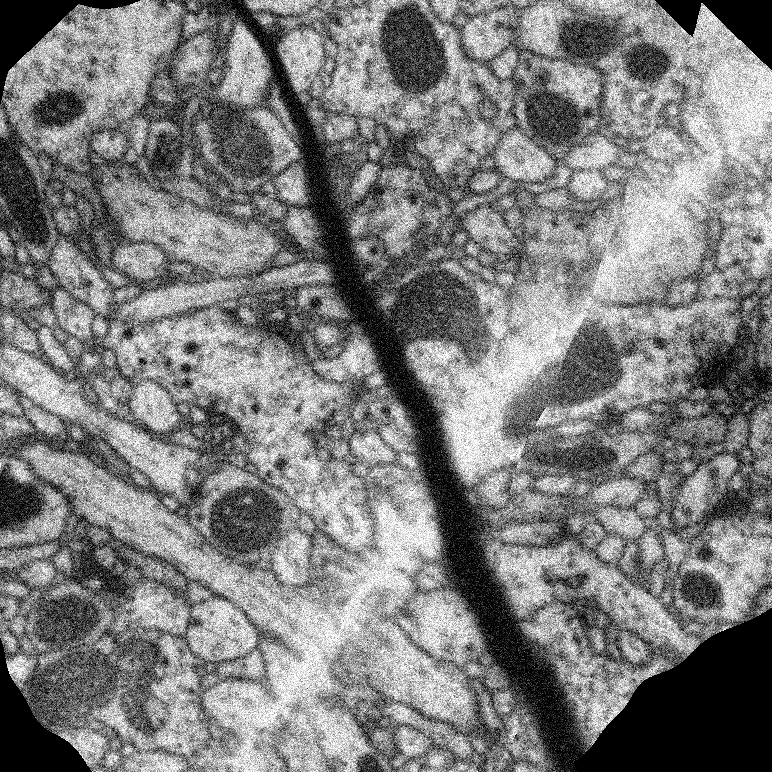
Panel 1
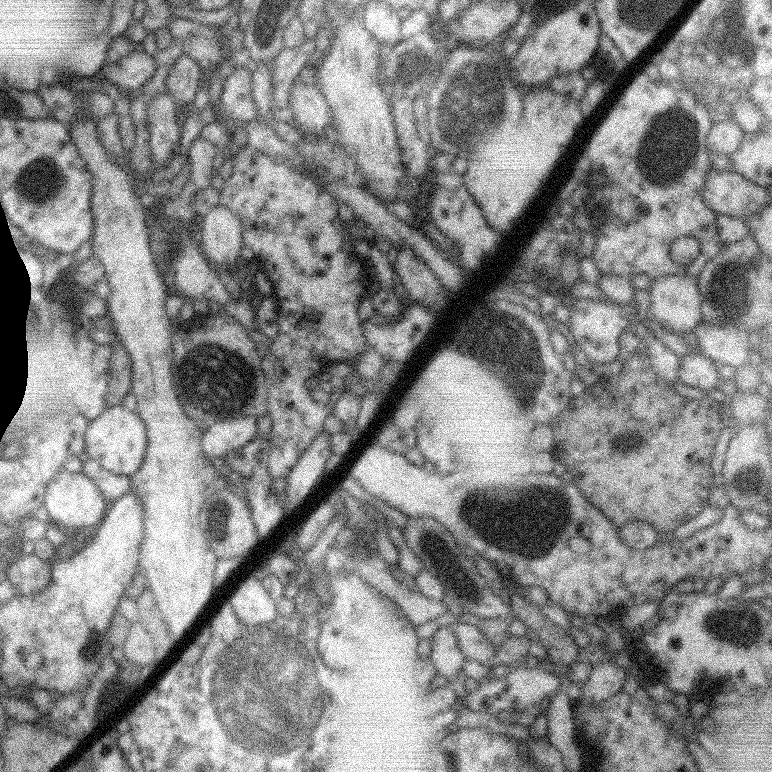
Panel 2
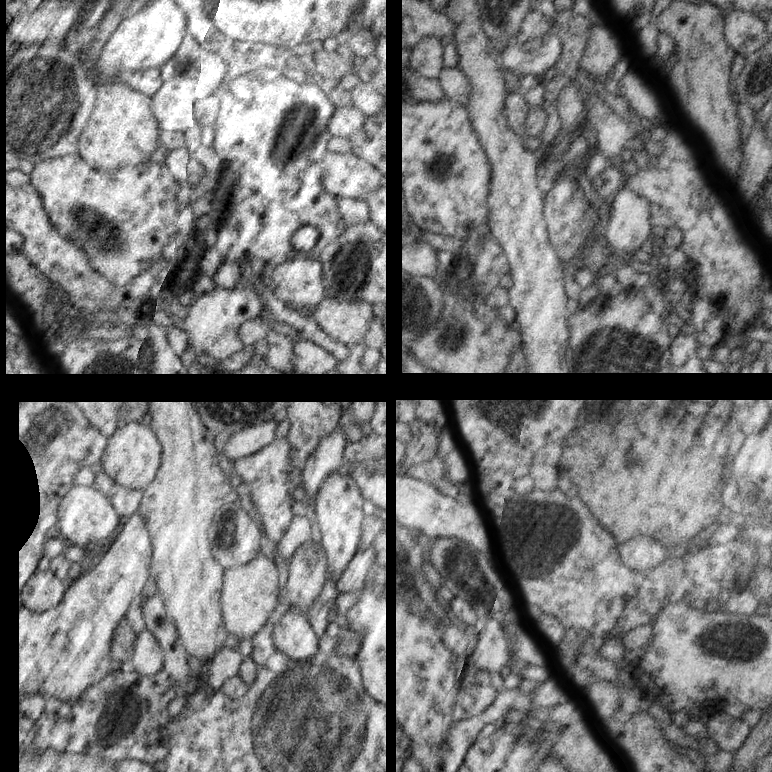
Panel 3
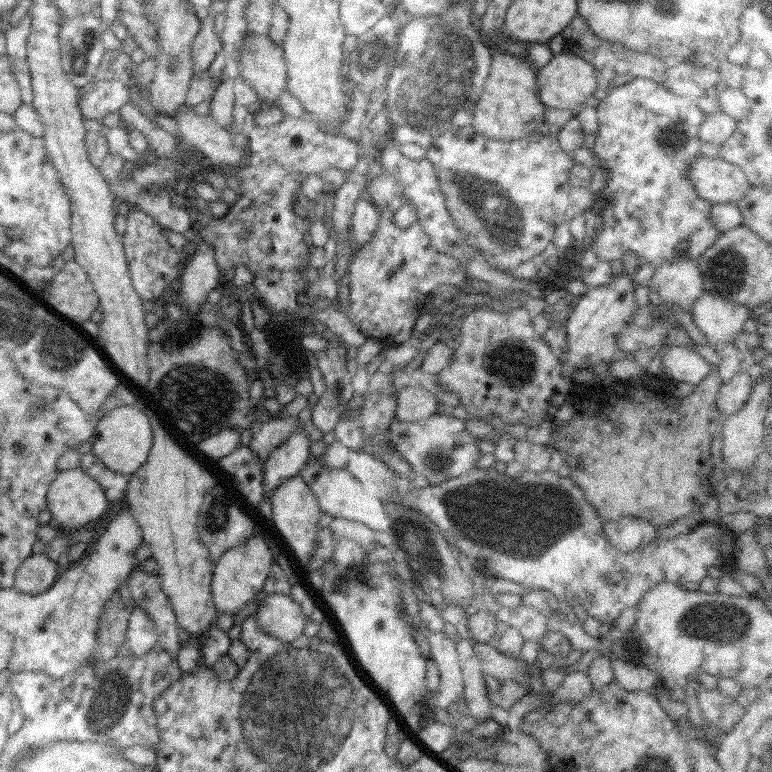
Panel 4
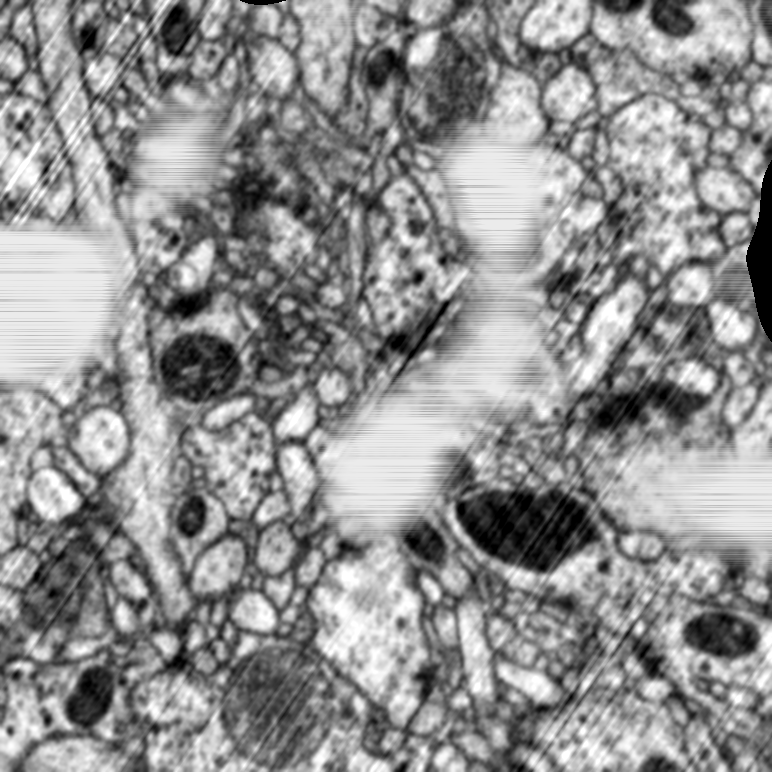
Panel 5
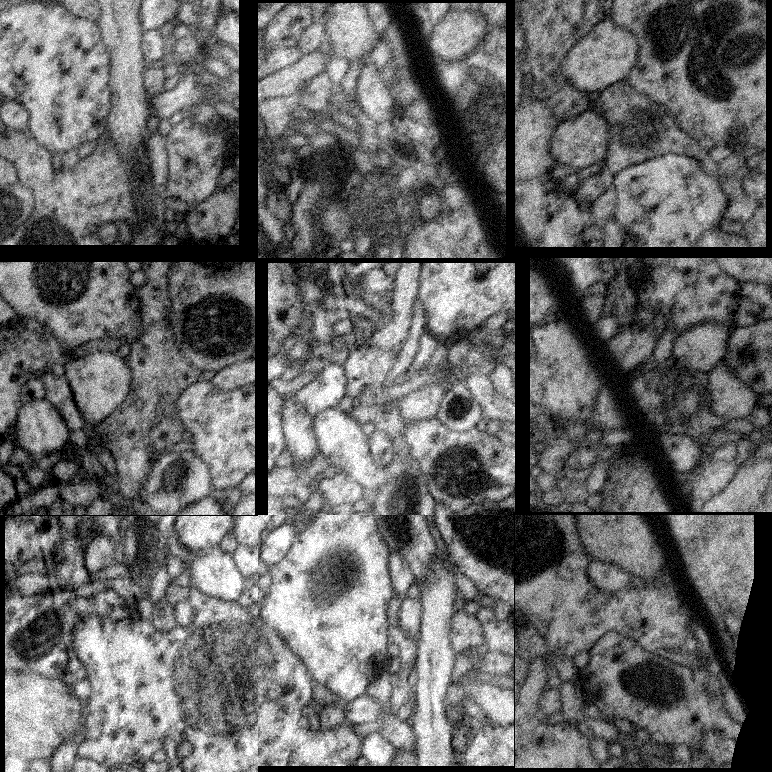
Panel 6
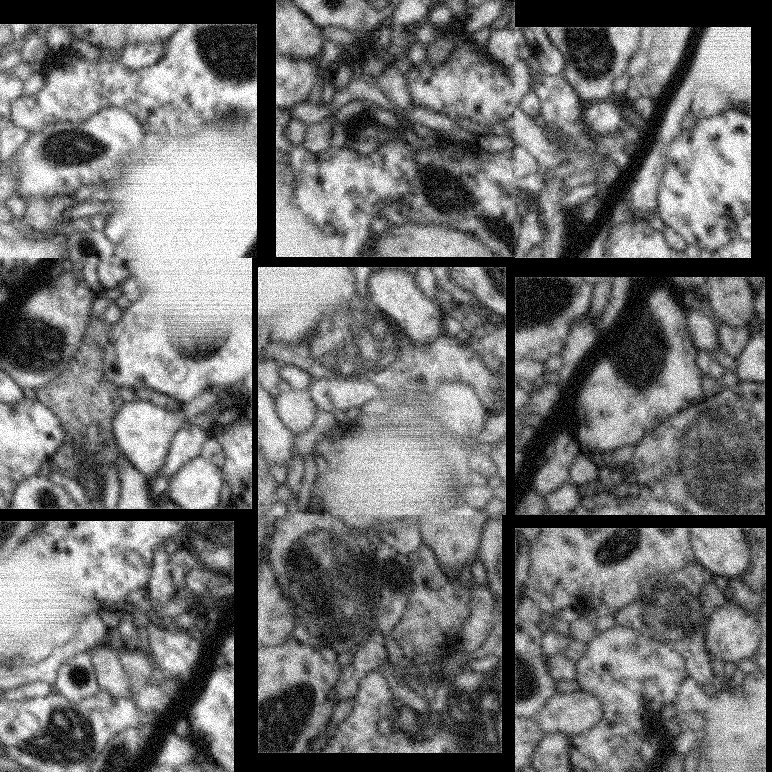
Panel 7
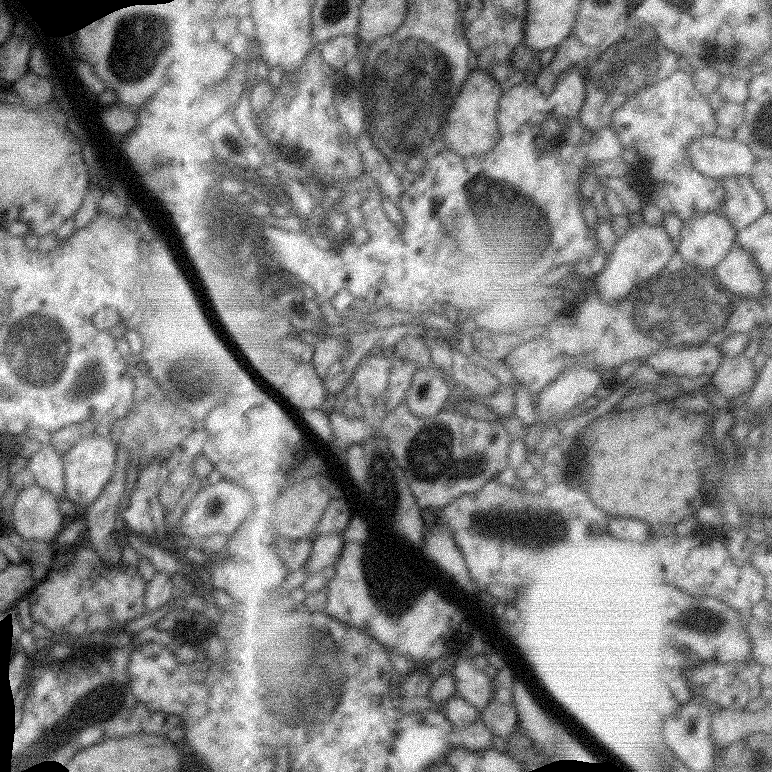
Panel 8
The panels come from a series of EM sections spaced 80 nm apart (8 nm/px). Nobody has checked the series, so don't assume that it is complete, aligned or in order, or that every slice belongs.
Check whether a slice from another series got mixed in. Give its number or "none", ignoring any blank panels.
none

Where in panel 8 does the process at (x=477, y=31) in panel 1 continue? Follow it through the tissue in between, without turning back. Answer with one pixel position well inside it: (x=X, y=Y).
(x=722, y=159)

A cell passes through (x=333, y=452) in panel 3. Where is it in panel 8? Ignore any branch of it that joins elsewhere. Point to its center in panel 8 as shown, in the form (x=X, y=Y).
(x=303, y=389)

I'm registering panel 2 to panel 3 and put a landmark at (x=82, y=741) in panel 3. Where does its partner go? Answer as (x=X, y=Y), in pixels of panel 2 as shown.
(x=75, y=726)

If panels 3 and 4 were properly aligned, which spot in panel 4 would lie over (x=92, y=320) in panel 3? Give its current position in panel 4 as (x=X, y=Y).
(x=487, y=296)

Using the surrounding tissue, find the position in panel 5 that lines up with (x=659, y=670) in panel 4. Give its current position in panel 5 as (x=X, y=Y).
(x=672, y=680)

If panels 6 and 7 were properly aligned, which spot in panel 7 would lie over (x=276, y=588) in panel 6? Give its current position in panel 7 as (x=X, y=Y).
(x=687, y=365)

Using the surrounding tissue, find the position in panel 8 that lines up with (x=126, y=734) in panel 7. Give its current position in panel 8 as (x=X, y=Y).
(x=380, y=449)

